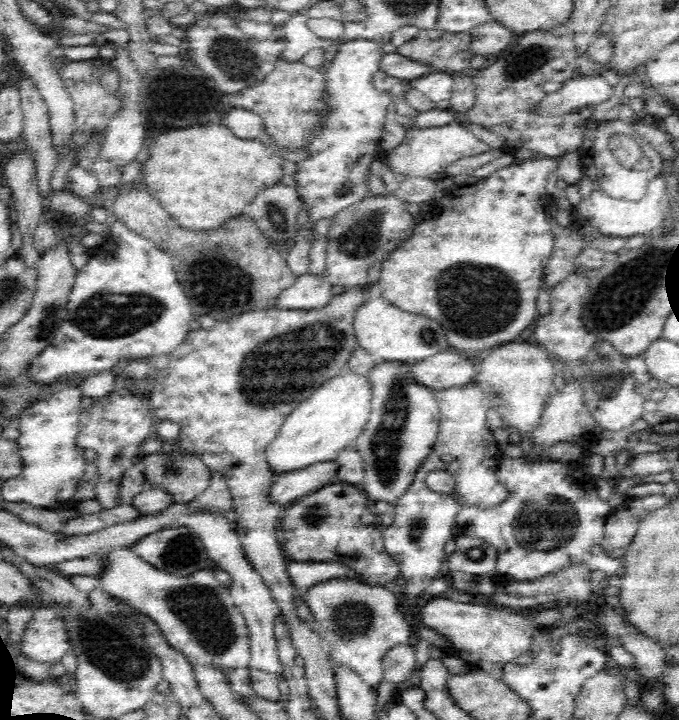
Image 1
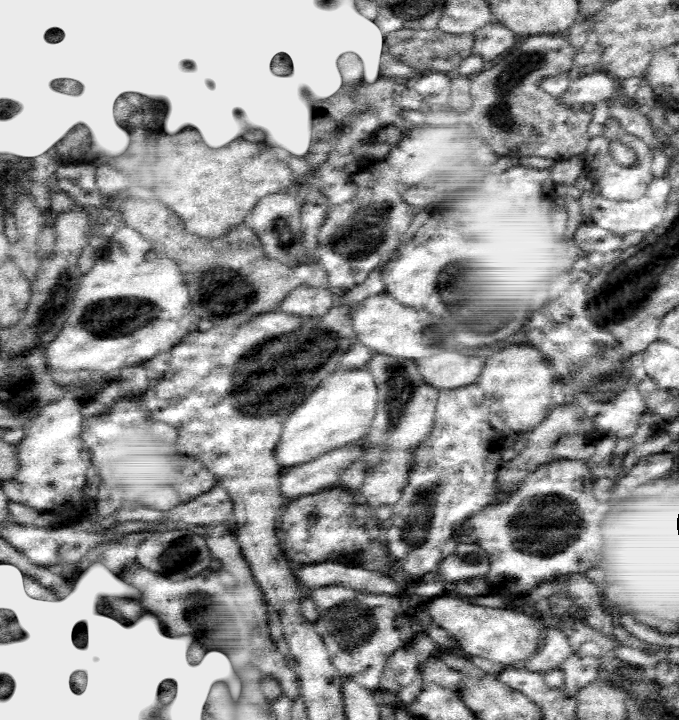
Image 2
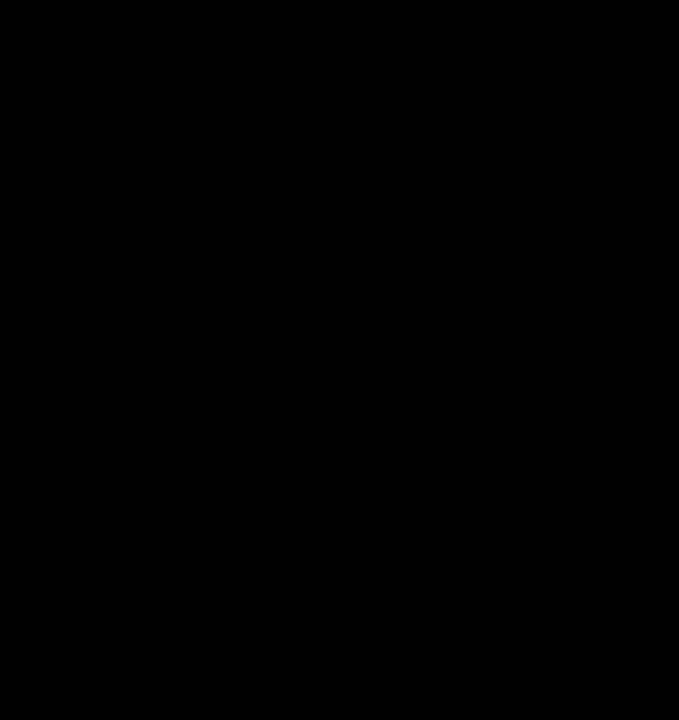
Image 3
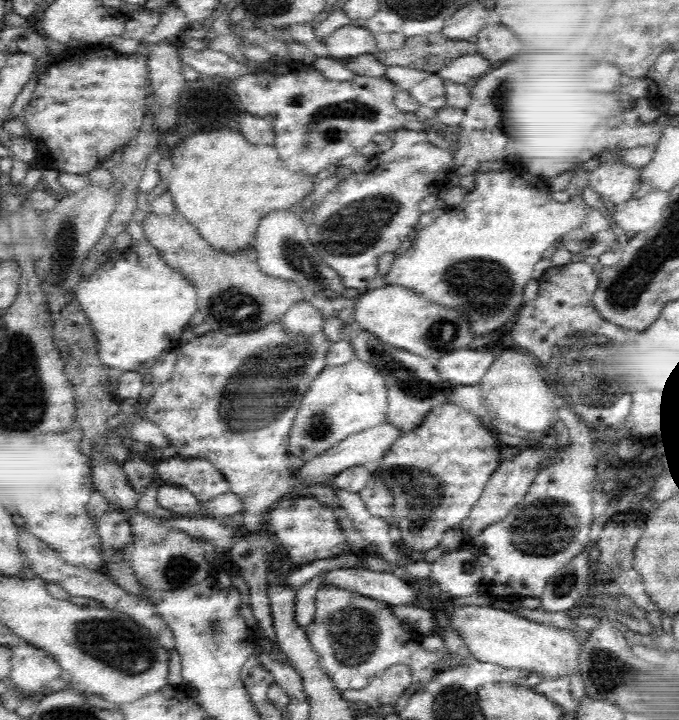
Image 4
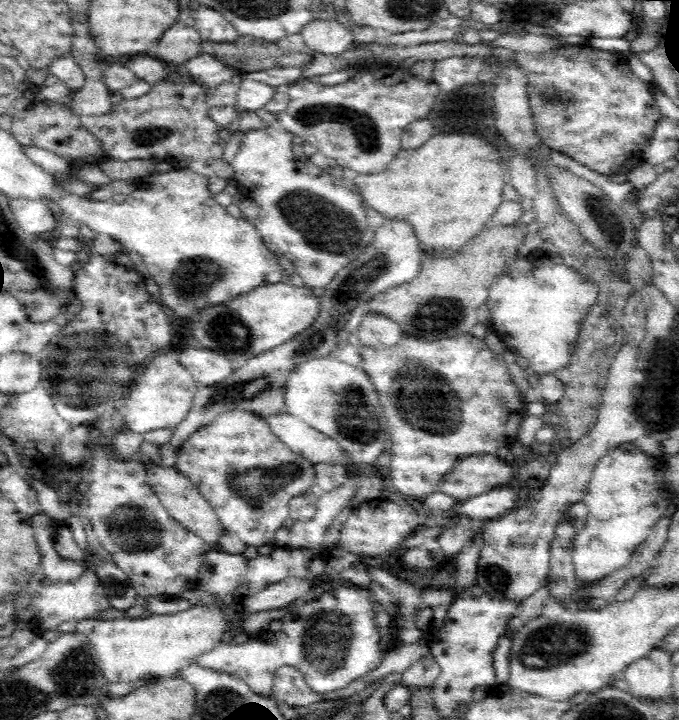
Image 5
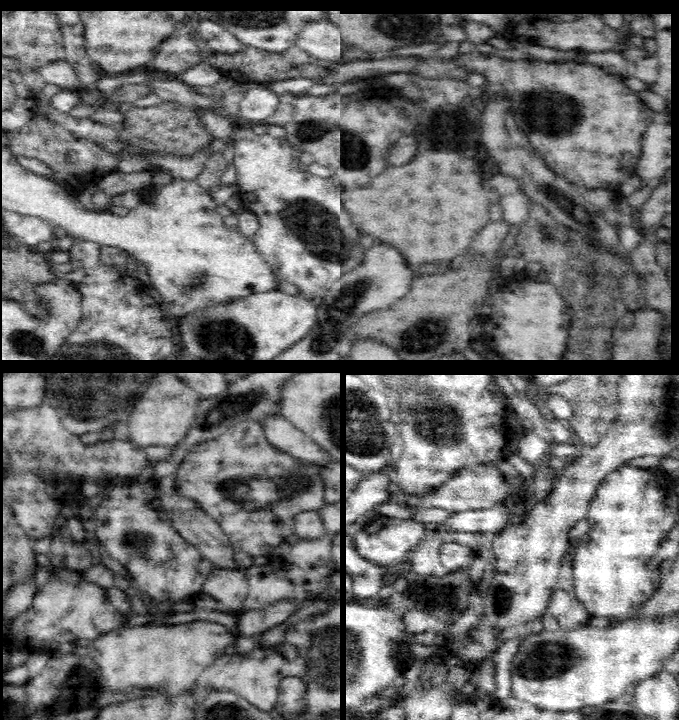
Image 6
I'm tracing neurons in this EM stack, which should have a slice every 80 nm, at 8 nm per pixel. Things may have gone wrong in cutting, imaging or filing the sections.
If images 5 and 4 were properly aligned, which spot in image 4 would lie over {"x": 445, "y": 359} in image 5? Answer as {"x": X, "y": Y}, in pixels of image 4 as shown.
{"x": 233, "y": 359}

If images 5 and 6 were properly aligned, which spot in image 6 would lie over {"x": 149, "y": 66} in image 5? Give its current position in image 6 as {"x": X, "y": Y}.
{"x": 150, "y": 76}

